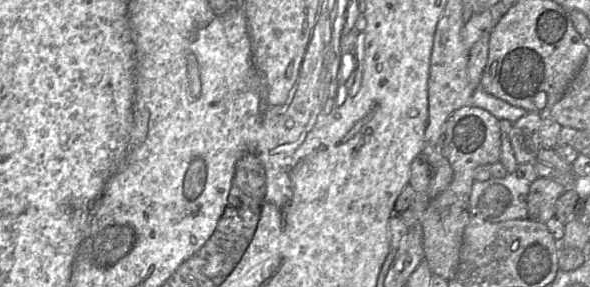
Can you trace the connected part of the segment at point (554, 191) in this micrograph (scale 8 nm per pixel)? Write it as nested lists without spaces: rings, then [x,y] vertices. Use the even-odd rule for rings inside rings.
[[[538,177],[527,196],[528,219],[546,223],[555,217],[555,204],[565,188],[549,178]]]

